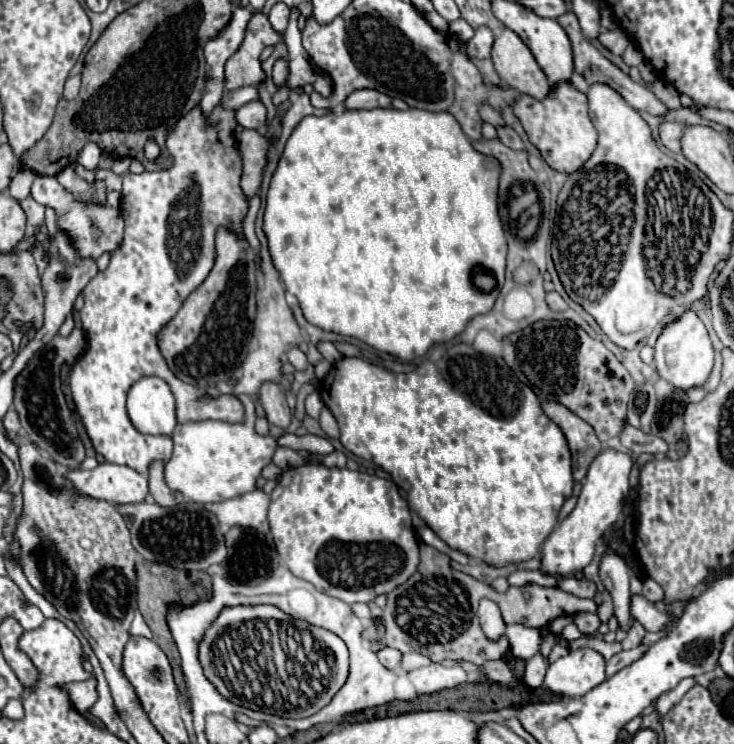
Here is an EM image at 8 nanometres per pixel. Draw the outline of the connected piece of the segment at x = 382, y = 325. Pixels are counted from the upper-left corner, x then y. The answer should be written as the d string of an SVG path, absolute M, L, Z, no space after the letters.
M394 107L370 109L370 111L344 111L340 115L326 113L322 117L304 117L292 131L278 167L272 175L272 183L266 197L264 213L264 233L268 237L268 247L272 261L286 285L286 291L294 293L304 317L324 329L338 335L356 337L366 345L390 353L402 361L412 361L428 353L436 343L446 343L460 335L474 315L488 313L504 285L506 253L508 243L498 215L498 183L500 183L500 163L484 153L478 153L470 139L462 133L460 123L450 113L434 113L424 109L398 111Z

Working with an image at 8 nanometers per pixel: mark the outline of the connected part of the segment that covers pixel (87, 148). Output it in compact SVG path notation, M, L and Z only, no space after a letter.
M90 141L90 143L84 145L84 149L80 151L80 155L78 155L76 161L80 165L84 165L86 169L96 169L98 167L98 161L100 161L100 155L102 155L102 147L98 143Z

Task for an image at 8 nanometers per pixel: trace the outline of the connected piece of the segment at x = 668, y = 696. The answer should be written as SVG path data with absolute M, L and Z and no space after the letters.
M690 677L690 679L682 679L672 691L668 691L668 693L664 693L658 701L656 701L656 713L660 715L660 717L664 717L682 697L684 697L684 693L694 685L696 681Z

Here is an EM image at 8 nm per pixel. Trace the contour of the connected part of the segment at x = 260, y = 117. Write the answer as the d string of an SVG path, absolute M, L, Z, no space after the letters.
M256 99L240 109L236 109L236 123L244 129L264 129L266 125L266 109L264 105Z

